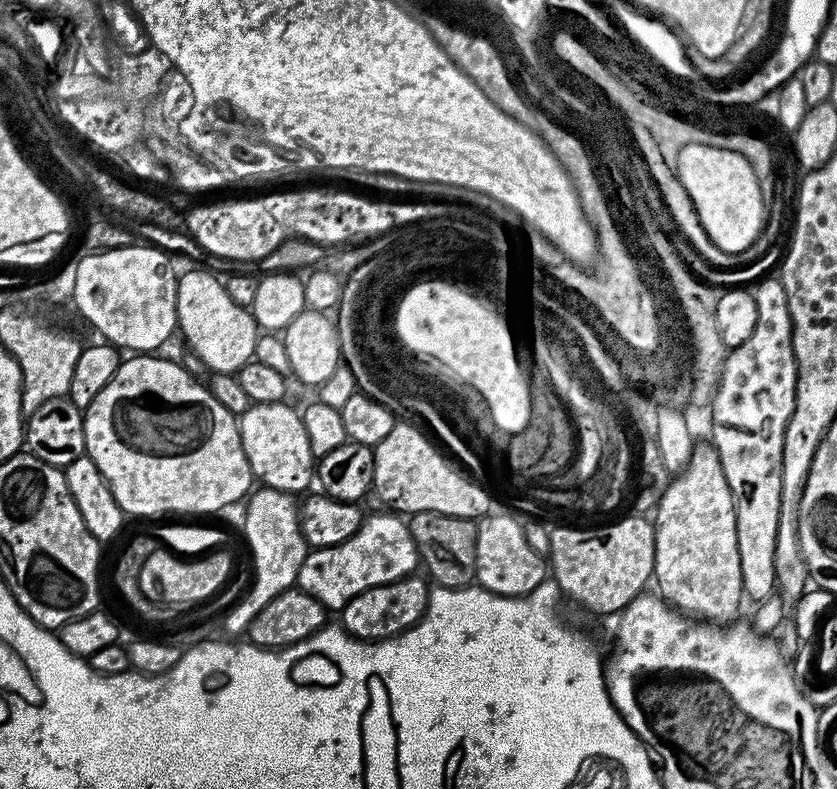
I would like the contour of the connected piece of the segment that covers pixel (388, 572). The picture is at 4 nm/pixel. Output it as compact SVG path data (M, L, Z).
M383 511L377 516L369 515L359 530L350 538L346 538L346 542L329 548L311 549L296 575L298 588L306 595L313 596L318 603L342 610L367 588L411 577L416 564L418 568L422 560L416 537L409 530L403 515Z

